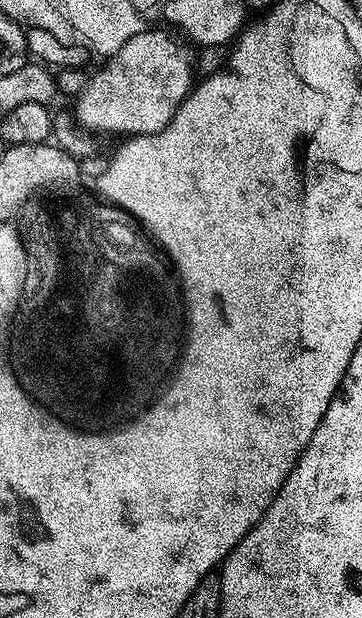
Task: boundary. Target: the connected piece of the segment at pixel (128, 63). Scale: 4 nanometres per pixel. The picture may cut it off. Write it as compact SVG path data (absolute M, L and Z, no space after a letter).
M152 27L133 35L133 39L126 41L119 51L102 62L103 66L95 74L91 73L88 76L87 84L80 88L75 109L73 108L80 126L97 135L98 133L138 135L159 133L171 122L173 115L193 88L193 82L197 77L197 65L193 60L193 53L191 57L190 51L174 37L176 34L161 28L163 27Z

